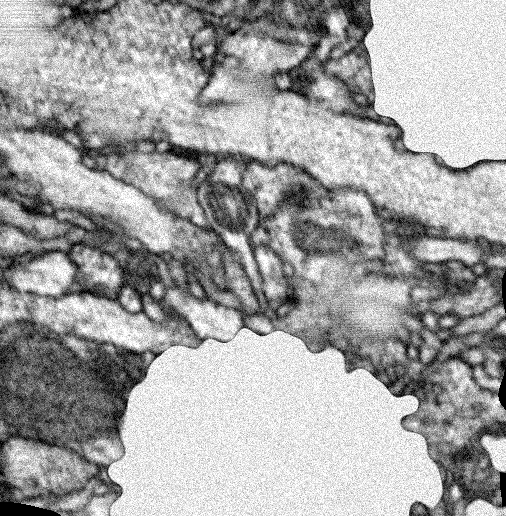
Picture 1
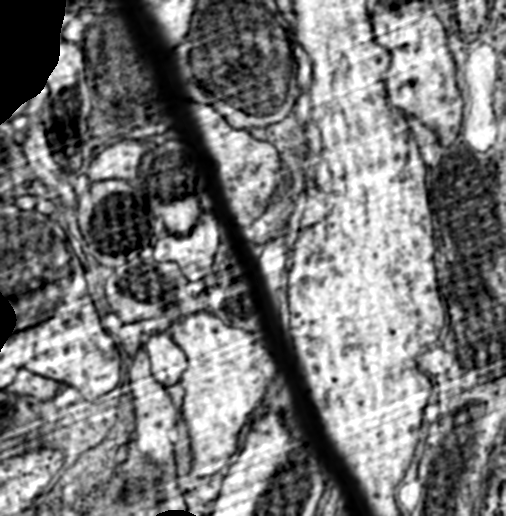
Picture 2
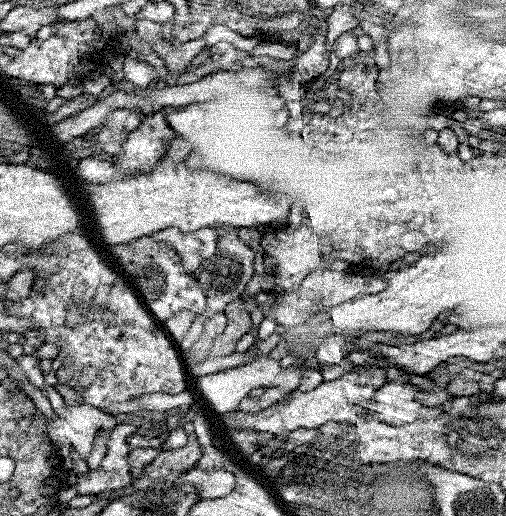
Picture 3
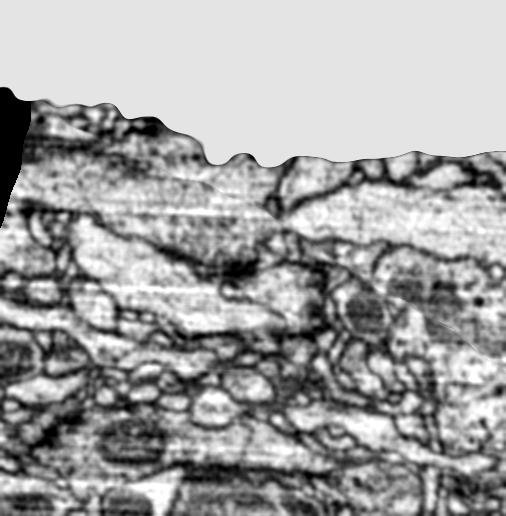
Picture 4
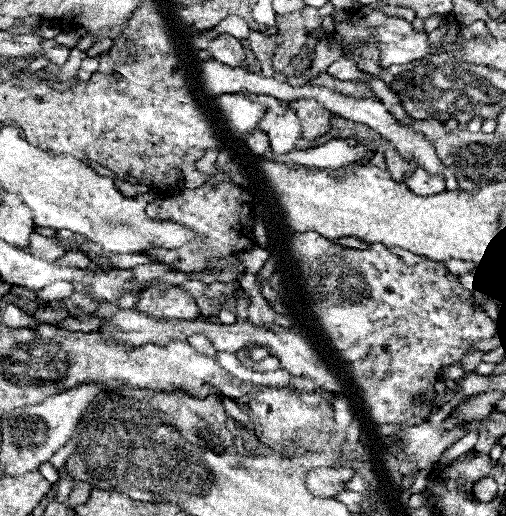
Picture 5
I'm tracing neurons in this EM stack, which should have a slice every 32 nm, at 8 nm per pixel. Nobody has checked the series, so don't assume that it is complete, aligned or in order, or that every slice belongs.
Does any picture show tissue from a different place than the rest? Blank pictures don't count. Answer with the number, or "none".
2

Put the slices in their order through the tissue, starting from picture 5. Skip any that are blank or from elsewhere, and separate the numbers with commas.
5, 4, 3, 1

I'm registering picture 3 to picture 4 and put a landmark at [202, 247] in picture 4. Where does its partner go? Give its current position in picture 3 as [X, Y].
[403, 241]

